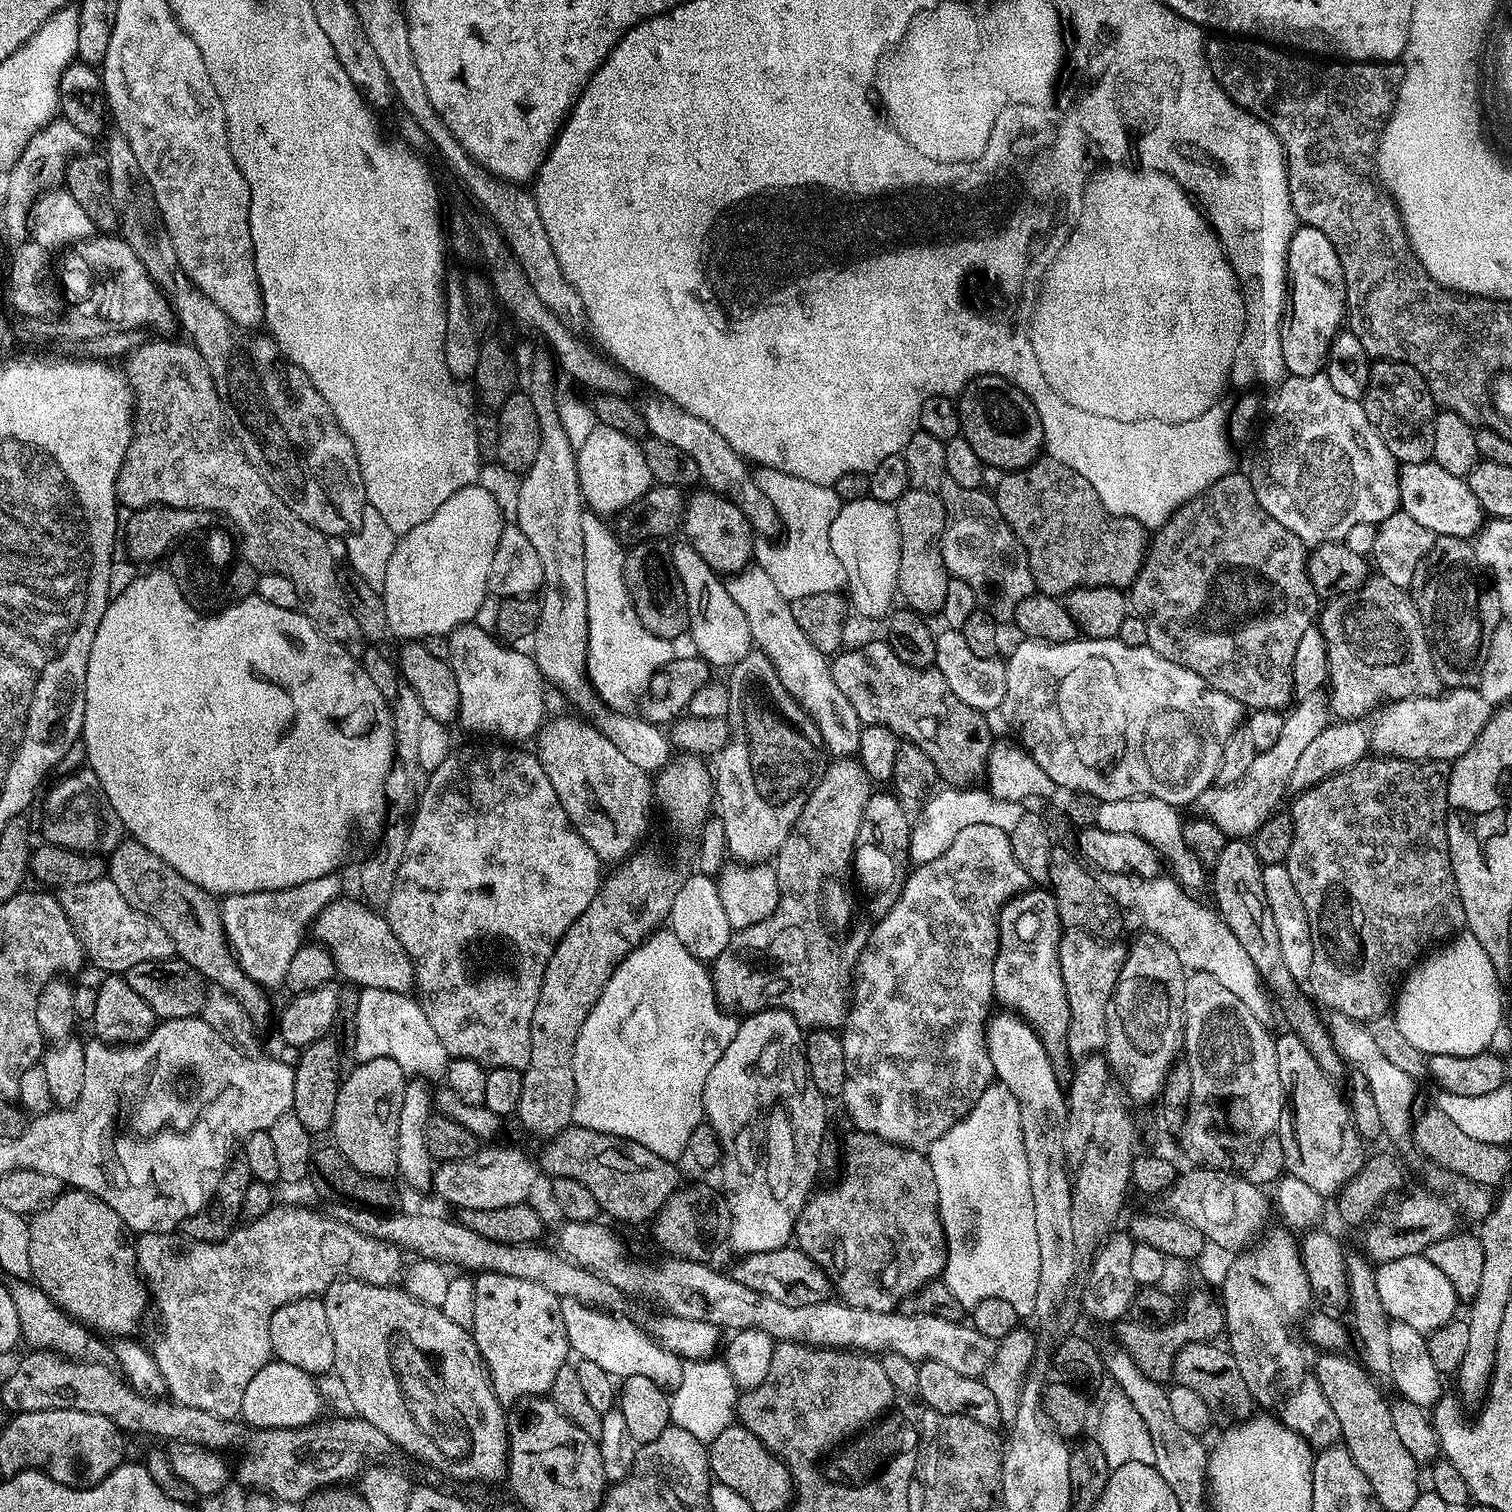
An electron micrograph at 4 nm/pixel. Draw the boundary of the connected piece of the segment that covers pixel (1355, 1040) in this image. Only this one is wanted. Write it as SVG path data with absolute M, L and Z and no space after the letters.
M1332 1012L1329 1017L1329 1020L1326 1020L1326 1031L1334 1050L1345 1065L1351 1066L1368 1080L1370 1094L1374 1094L1374 1103L1378 1106L1378 1118L1382 1118L1383 1135L1392 1140L1407 1141L1410 1136L1408 1111L1416 1100L1418 1081L1410 1078L1410 1074L1405 1074L1400 1067L1392 1065L1382 1055L1382 1050L1374 1043L1370 1030L1361 1021L1346 1018L1346 1014L1341 1012Z

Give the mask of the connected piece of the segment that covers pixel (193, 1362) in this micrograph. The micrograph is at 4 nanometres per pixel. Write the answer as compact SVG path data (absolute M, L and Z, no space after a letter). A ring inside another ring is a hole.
M284 1204L281 1208L280 1205L274 1206L266 1214L262 1214L262 1218L241 1223L232 1229L232 1233L225 1240L220 1240L216 1244L192 1242L187 1245L189 1248L175 1248L172 1245L172 1239L171 1235L163 1232L145 1232L135 1241L137 1269L150 1293L151 1303L154 1308L156 1304L156 1312L160 1315L160 1337L150 1344L150 1351L156 1357L158 1370L161 1371L162 1378L165 1380L167 1395L175 1403L194 1406L198 1410L206 1410L225 1418L236 1418L241 1415L246 1386L273 1359L269 1328L270 1318L274 1310L278 1310L278 1306L286 1302L294 1302L298 1298L322 1294L335 1280L343 1276L349 1280L361 1280L367 1284L391 1285L395 1281L392 1279L400 1272L400 1256L402 1257L401 1249L394 1244L381 1242L375 1236L368 1236L367 1233L360 1232L354 1226L338 1222L330 1214L324 1213L323 1216L322 1213L315 1212L312 1208L295 1208L292 1204ZM164 1295L169 1296L168 1304L164 1301Z

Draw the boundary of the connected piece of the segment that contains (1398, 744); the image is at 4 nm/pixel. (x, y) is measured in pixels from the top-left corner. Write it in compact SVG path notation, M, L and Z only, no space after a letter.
M1454 688L1447 694L1439 696L1411 696L1405 700L1393 700L1389 707L1373 723L1370 728L1370 748L1373 753L1382 756L1397 756L1403 760L1456 760L1482 734L1482 730L1490 722L1494 705L1482 698L1479 688Z

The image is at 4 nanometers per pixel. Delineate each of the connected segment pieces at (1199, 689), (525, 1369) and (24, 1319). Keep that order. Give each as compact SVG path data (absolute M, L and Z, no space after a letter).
M1031 638L1021 639L1021 644L1012 652L1012 657L1007 657L1004 669L1006 670L1006 692L998 709L999 715L1004 715L1004 720L1010 727L1016 731L1015 739L1019 741L1022 747L1032 756L1034 762L1038 764L1056 783L1057 789L1064 790L1068 788L1069 793L1085 792L1088 795L1096 796L1098 801L1101 800L1128 800L1131 796L1149 796L1150 798L1158 798L1167 804L1183 806L1183 804L1191 805L1198 798L1198 794L1202 794L1202 790L1213 787L1216 784L1216 775L1218 774L1218 762L1222 759L1222 746L1226 746L1226 738L1235 730L1241 727L1242 721L1246 716L1244 705L1239 704L1234 698L1230 698L1230 694L1222 694L1222 690L1214 690L1206 683L1201 676L1194 674L1194 670L1186 670L1182 666L1178 666L1174 662L1170 662L1166 658L1162 658L1162 654L1158 654L1152 648L1147 646L1126 646L1119 640L1089 640L1087 638L1077 638L1066 642L1065 644L1050 644L1043 640L1034 640Z
M497 1272L479 1273L475 1277L473 1288L474 1322L470 1335L475 1351L486 1369L492 1395L501 1402L515 1402L521 1398L551 1393L554 1374L565 1367L567 1360L564 1359L570 1356L568 1340L564 1337L564 1324L560 1321L558 1297L550 1290L538 1286L538 1282L526 1282L522 1278L510 1278Z
M16 1282L11 1285L10 1291L18 1312L20 1334L23 1343L29 1344L29 1349L59 1352L70 1360L85 1360L87 1364L109 1363L109 1349L105 1345L103 1348L96 1344L97 1337L83 1324L73 1320L68 1313L60 1311L41 1288L28 1282Z

